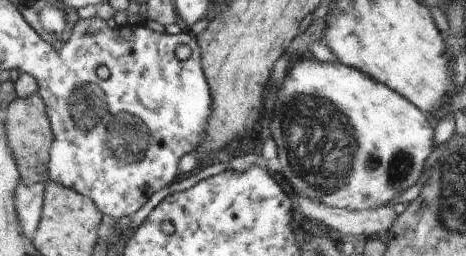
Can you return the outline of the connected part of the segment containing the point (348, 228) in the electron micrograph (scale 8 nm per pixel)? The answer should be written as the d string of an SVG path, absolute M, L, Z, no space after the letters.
M294 190L294 195L294 212L299 212L307 219L319 220L329 229L333 228L353 240L375 236L384 237L399 216L391 206L387 205L366 211L352 211L314 201L299 191Z

